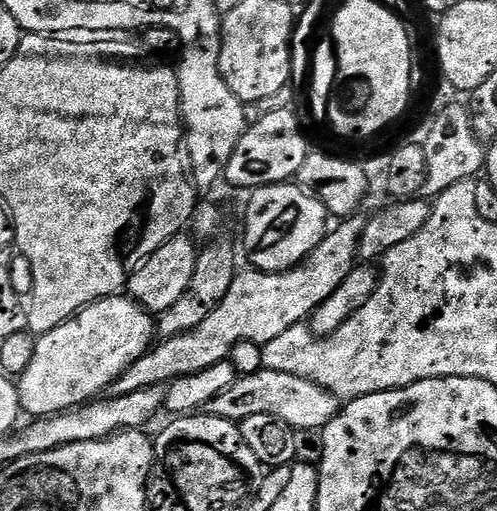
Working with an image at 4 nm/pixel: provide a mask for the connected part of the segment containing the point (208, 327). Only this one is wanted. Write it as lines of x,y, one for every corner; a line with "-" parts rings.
355,216
339,221
322,243
311,250
306,259
291,270
269,274
246,268
232,280
224,300
207,318
199,318
187,334
178,334
167,342
159,341
124,376
125,392
147,389
150,385
169,384
178,378
192,376
204,368
227,361
241,342
255,342
258,348
267,346
276,336
284,336
293,326
303,325
344,284
344,276
352,272
358,258
358,245
367,219

